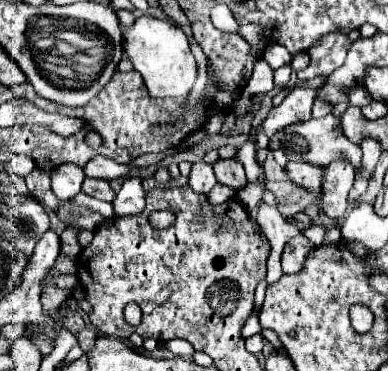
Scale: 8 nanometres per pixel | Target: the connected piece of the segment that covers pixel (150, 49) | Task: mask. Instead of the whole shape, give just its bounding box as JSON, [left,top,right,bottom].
[123,16,197,98]

